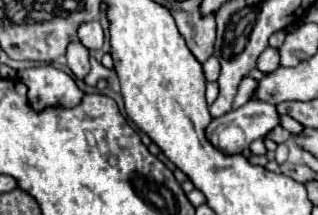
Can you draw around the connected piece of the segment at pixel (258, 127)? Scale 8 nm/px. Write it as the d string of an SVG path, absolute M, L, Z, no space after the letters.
M249 100L239 110L231 110L229 114L225 114L221 118L213 118L213 122L207 128L207 138L211 140L213 146L219 146L221 130L227 126L239 126L249 144L257 138L265 138L267 132L271 132L279 124L281 124L279 112L273 104Z

